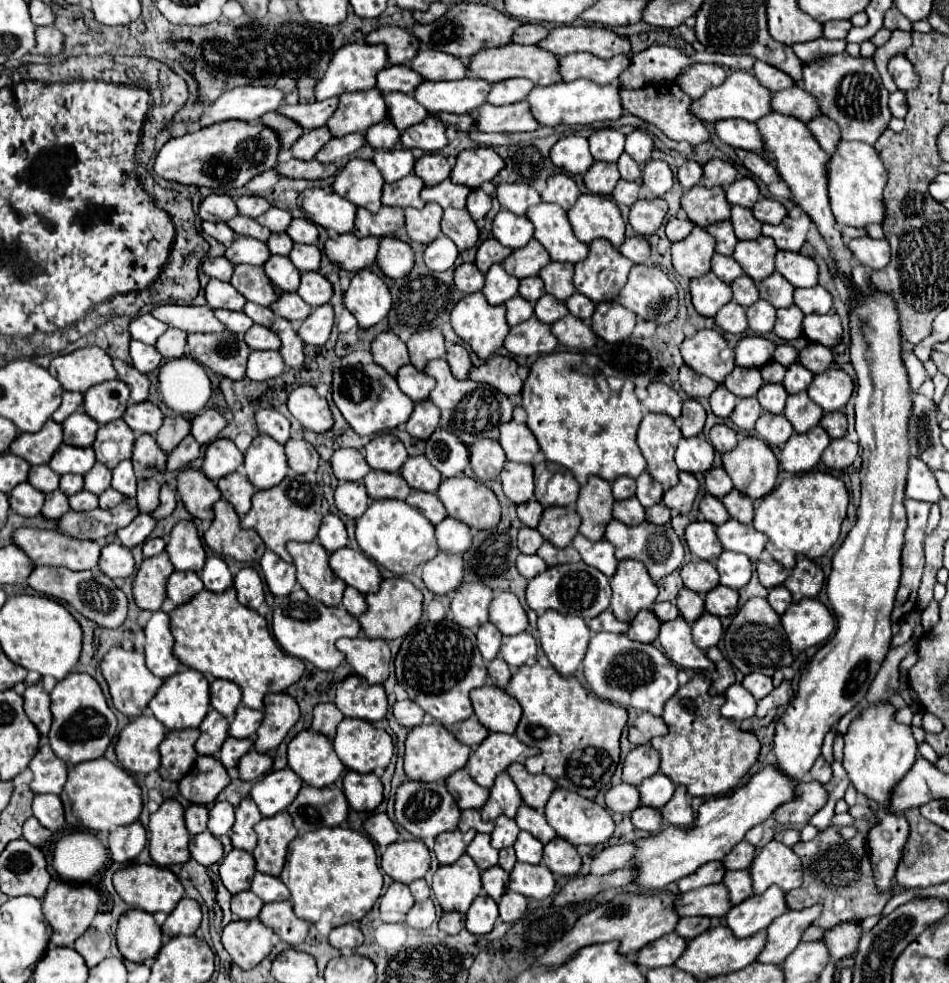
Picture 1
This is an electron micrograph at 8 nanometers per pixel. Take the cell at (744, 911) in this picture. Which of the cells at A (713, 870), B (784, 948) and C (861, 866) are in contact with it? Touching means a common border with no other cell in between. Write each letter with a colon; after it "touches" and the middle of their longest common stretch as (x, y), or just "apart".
A: apart
B: touches (775, 918)
C: touches (785, 901)

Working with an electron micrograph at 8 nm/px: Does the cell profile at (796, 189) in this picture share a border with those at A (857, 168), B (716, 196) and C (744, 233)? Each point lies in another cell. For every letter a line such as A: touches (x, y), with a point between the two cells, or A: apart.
A: touches (827, 191)
B: apart
C: apart

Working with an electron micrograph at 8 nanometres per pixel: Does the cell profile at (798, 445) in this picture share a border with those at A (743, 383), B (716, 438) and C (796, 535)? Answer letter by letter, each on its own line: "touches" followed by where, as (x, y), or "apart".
A: apart
B: apart
C: touches (802, 473)

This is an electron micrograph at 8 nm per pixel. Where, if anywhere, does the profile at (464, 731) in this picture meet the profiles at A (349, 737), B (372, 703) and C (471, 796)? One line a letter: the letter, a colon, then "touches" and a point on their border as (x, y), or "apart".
A: apart
B: apart
C: apart

